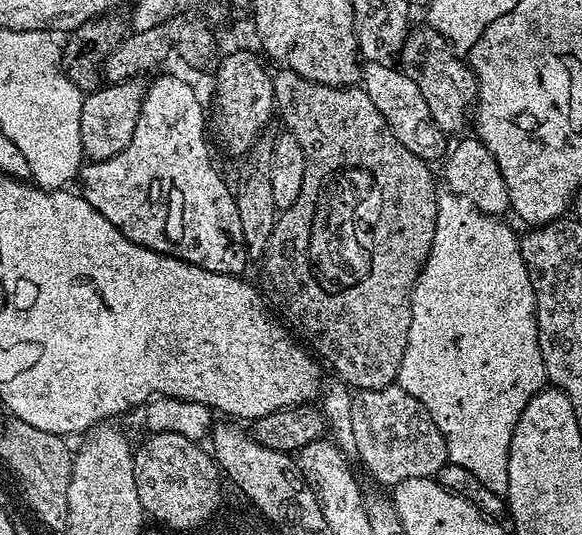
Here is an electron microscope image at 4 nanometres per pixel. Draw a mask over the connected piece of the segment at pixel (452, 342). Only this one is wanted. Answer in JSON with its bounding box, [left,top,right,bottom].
[397,194,547,496]

